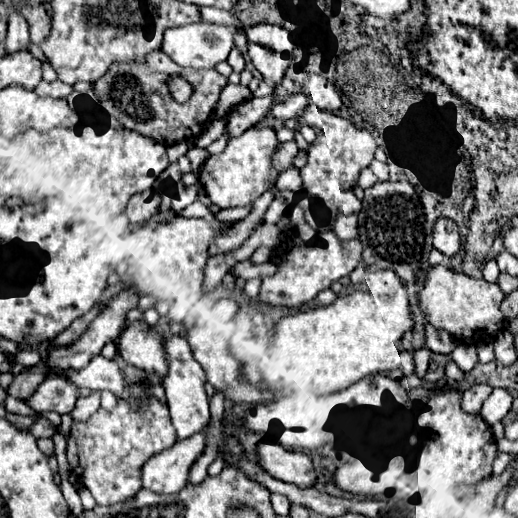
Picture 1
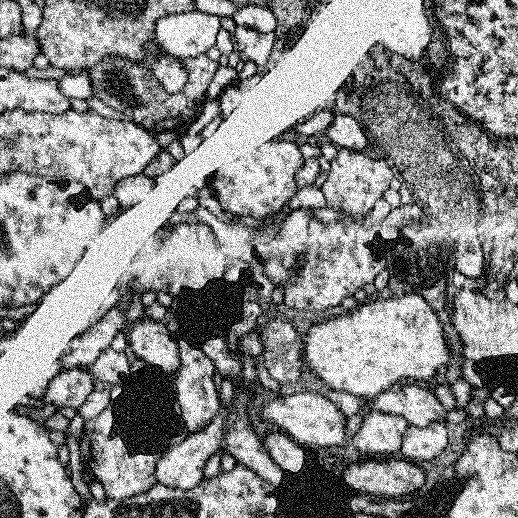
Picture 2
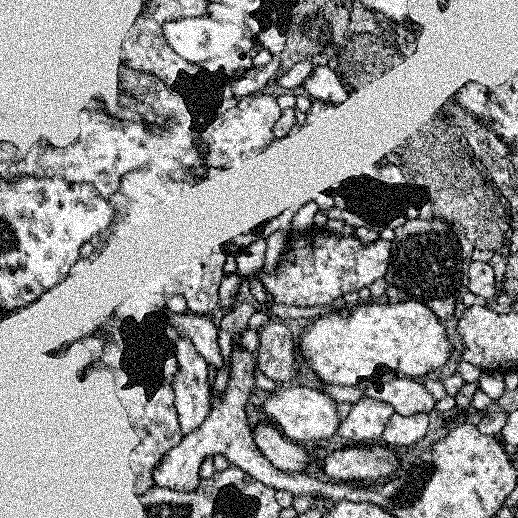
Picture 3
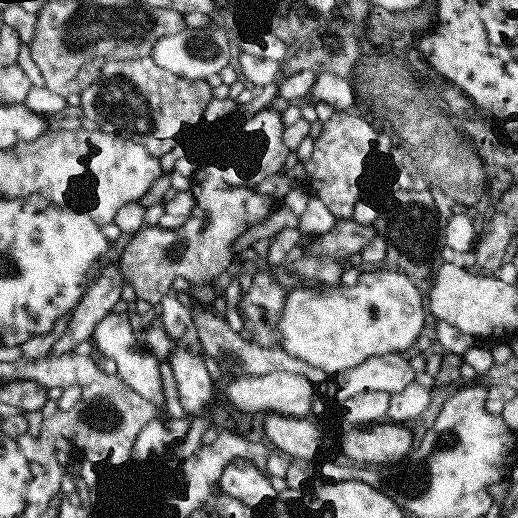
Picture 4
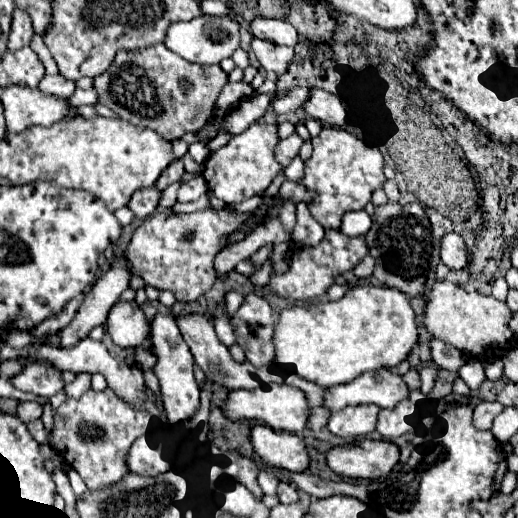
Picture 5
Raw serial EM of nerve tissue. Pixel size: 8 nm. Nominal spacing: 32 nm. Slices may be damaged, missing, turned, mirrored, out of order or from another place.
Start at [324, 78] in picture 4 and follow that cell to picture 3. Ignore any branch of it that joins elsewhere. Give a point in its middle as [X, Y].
[323, 84]

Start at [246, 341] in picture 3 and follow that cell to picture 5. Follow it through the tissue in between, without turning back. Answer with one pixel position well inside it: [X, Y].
[222, 325]

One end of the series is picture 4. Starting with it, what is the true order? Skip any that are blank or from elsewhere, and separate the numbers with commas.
4, 5, 1, 2, 3

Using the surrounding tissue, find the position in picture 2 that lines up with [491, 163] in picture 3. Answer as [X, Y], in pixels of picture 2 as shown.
[466, 142]

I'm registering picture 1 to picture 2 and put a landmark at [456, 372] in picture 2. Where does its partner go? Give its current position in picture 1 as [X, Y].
[424, 341]

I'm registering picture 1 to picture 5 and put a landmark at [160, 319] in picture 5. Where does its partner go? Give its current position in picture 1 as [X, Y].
[171, 336]

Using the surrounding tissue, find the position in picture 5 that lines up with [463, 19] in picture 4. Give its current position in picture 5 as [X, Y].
[452, 33]

